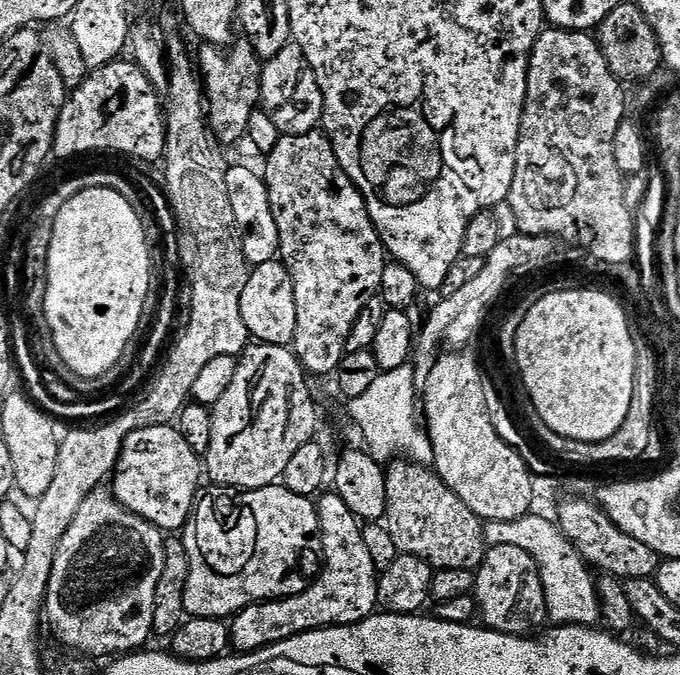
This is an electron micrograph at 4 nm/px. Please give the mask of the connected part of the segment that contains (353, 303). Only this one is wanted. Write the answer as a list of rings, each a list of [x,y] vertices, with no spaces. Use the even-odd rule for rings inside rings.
[[[317,130],[301,136],[281,136],[280,141],[274,146],[274,150],[267,153],[266,160],[268,160],[268,165],[262,168],[262,175],[270,194],[270,208],[274,210],[274,220],[278,222],[278,236],[280,238],[279,259],[288,268],[290,278],[294,282],[294,302],[298,310],[298,326],[296,327],[296,336],[292,340],[291,347],[294,349],[297,358],[300,359],[300,364],[305,373],[311,374],[313,377],[315,377],[314,375],[329,375],[328,377],[331,377],[344,361],[350,330],[354,330],[354,322],[358,318],[358,314],[362,314],[366,302],[370,302],[370,298],[377,296],[380,291],[380,283],[382,282],[382,274],[386,263],[384,242],[376,232],[374,222],[370,218],[364,195],[357,190],[356,184],[346,174],[346,170],[342,170],[342,166],[334,154],[334,146],[323,131]]]

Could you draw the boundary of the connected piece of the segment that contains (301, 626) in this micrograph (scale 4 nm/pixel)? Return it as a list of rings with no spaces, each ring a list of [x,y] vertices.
[[[328,495],[318,504],[323,564],[320,575],[298,596],[251,604],[231,617],[231,647],[237,653],[258,652],[283,640],[301,636],[303,632],[314,632],[317,628],[342,628],[349,624],[360,624],[377,611],[378,573],[366,550],[361,521],[349,510],[346,502],[342,502],[340,496]]]

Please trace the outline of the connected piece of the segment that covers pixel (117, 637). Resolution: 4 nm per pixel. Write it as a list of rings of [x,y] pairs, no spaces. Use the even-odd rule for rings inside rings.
[[[107,487],[96,488],[74,516],[70,530],[60,543],[48,587],[46,624],[52,627],[65,649],[84,658],[119,658],[143,649],[154,633],[154,602],[158,594],[158,578],[162,578],[165,533],[146,522],[138,514],[126,510]]]

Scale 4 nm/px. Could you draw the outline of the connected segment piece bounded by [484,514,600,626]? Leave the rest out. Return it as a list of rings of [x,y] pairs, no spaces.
[[[529,514],[511,520],[493,520],[484,524],[484,539],[489,545],[509,544],[526,550],[534,558],[540,571],[544,597],[548,607],[548,620],[556,626],[588,626],[588,616],[600,612],[600,594],[597,581],[592,581],[593,569],[585,564],[578,549],[564,537],[559,523],[547,520],[544,516]]]

